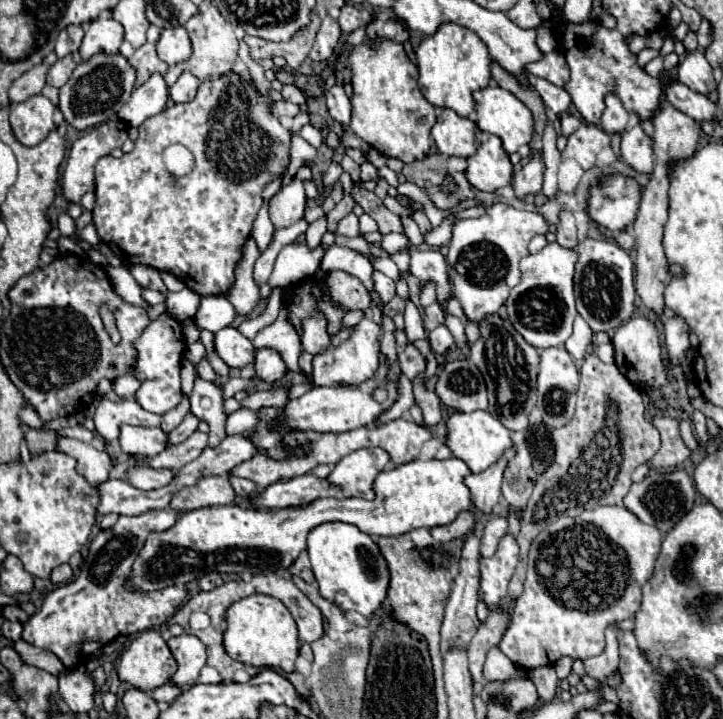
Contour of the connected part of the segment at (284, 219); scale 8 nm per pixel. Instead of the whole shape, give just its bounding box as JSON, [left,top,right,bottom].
[268,179,305,230]

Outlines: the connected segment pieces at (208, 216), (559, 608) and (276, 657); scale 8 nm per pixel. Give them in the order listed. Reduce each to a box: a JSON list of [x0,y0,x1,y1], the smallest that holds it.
[[93,73,291,295],[499,507,661,669],[223,595,299,673]]

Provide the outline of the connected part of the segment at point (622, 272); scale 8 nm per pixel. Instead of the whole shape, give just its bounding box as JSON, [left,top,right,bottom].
[575,239,635,331]

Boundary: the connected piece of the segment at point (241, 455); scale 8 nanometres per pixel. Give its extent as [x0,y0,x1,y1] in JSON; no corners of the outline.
[173,435,257,489]

